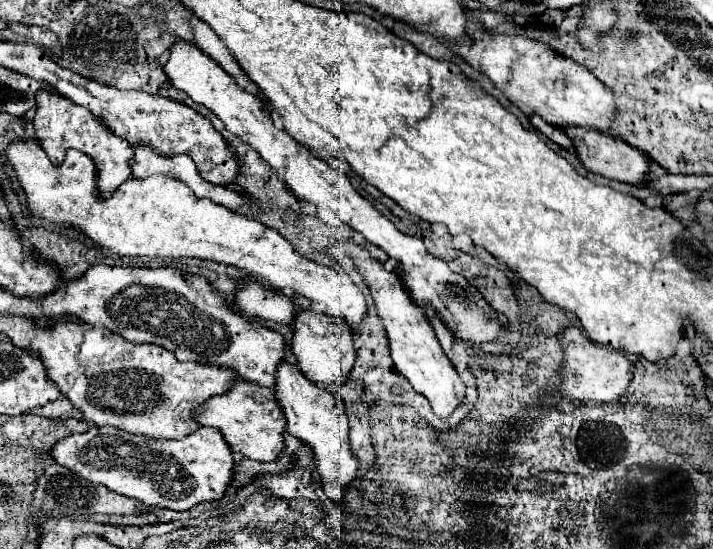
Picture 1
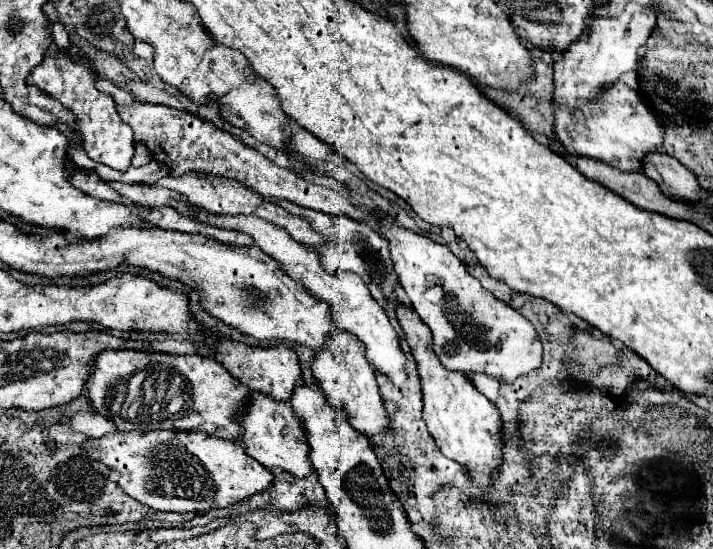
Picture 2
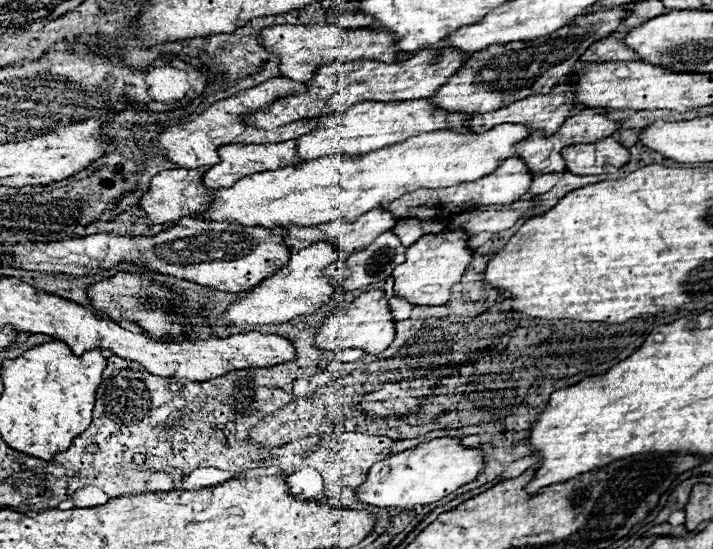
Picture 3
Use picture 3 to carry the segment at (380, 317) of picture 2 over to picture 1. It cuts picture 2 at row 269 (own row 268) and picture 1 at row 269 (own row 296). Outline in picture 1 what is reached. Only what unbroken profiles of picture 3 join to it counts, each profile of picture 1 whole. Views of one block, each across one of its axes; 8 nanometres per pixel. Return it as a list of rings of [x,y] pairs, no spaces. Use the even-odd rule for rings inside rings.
[[[20,140],[8,146],[8,162],[18,174],[32,216],[60,226],[80,228],[96,244],[118,256],[212,260],[236,266],[288,294],[302,294],[316,302],[322,312],[340,316],[348,324],[356,326],[366,314],[364,294],[346,272],[302,258],[290,248],[286,238],[272,228],[206,198],[196,198],[186,184],[174,178],[162,174],[144,180],[130,178],[112,198],[102,200],[96,194],[94,162],[78,150],[68,150],[64,164],[54,166],[38,142]]]

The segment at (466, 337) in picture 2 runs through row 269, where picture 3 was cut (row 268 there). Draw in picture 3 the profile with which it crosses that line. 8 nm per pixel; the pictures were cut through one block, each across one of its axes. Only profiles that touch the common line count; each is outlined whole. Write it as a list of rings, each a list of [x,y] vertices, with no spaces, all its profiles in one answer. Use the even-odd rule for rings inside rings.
[[[464,232],[426,234],[406,250],[406,260],[394,268],[394,294],[416,306],[442,306],[450,300],[450,288],[460,280],[472,262],[472,250],[466,246]]]

